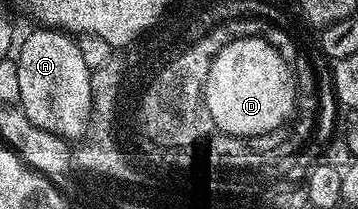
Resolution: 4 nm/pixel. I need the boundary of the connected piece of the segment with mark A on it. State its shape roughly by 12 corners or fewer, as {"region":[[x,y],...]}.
{"region":[[35,29],[17,47],[18,106],[82,140],[91,74],[73,39]]}

